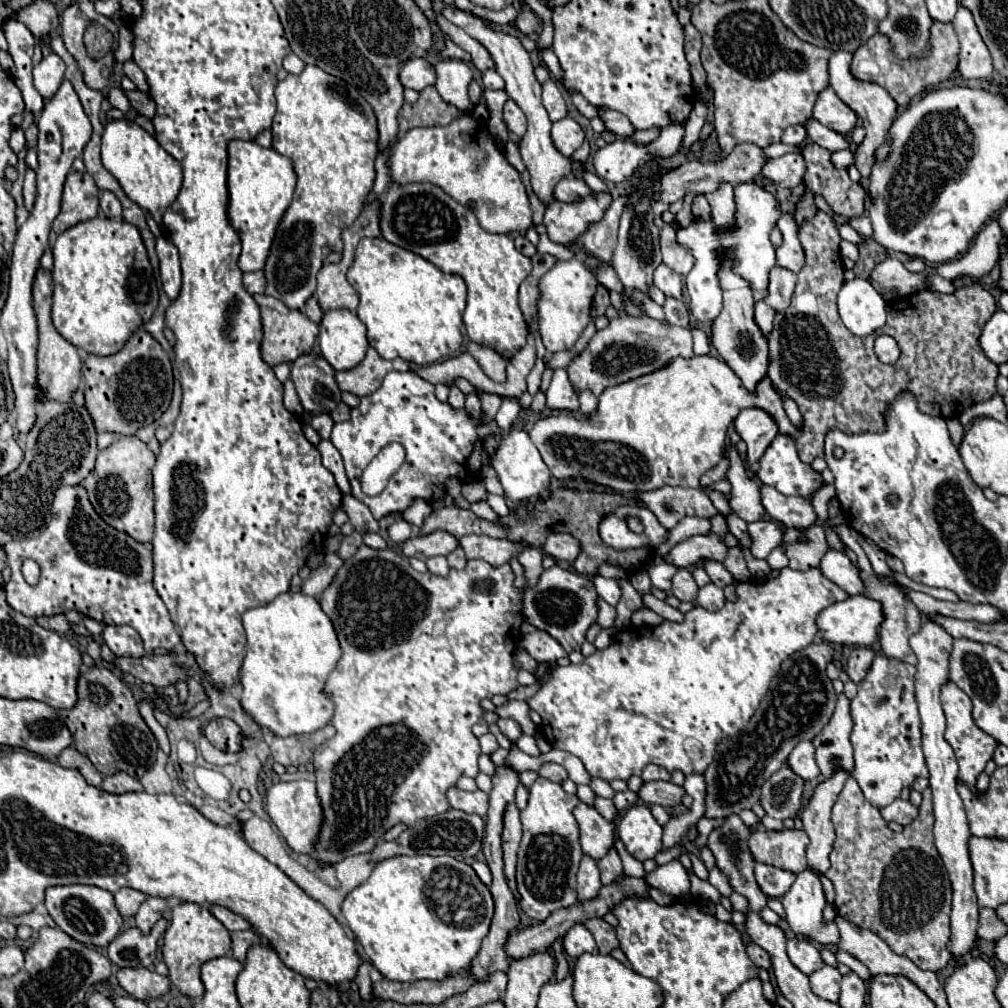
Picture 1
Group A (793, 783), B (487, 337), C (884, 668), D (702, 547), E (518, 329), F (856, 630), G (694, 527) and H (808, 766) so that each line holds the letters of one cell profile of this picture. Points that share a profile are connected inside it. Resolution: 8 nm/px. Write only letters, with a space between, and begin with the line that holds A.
A
B E
C
D
F
G
H

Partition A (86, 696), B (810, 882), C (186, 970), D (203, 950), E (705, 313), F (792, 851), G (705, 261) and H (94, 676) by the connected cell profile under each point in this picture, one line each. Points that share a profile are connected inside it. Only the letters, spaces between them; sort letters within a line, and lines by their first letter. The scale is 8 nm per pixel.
A H
B
C D
E G
F

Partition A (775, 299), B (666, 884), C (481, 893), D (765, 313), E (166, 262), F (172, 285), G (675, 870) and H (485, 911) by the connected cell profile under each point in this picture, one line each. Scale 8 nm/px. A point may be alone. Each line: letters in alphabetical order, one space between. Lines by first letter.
A
B G
C H
D
E F

